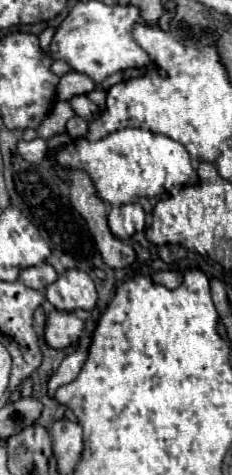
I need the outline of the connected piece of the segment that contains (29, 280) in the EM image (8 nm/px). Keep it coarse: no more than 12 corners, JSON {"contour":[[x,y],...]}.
{"contour":[[49,264],[25,268],[19,274],[27,288],[45,290],[57,280]]}

